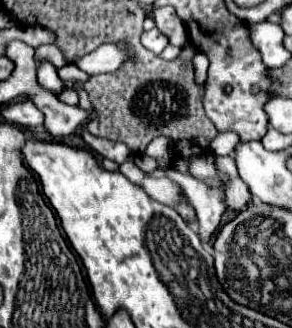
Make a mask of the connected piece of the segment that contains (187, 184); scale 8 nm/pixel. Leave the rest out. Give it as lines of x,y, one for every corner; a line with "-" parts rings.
167,170
165,176
175,180
185,190
185,194
191,200
191,204
197,210
199,236
203,238
203,242
209,242
213,230
219,226
221,212
225,210
223,202
219,202
219,188
207,190
207,186
203,182
199,182
195,178
187,178
183,174
177,174
175,170

